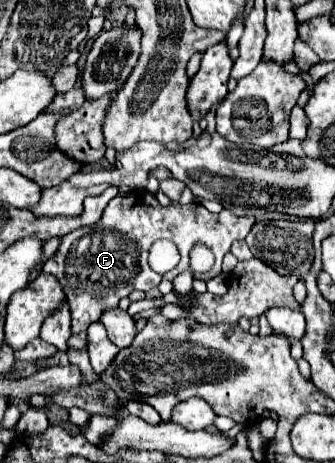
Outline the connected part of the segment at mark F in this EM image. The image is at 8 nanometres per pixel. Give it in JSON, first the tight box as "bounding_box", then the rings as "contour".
{"bounding_box":[44,189,254,333],"contour":[[[136,189],[126,195],[116,195],[104,209],[104,215],[98,223],[80,227],[62,237],[58,251],[44,263],[44,269],[66,269],[66,275],[58,275],[62,289],[66,291],[66,299],[72,313],[72,333],[80,333],[88,329],[90,323],[98,321],[100,315],[108,309],[116,309],[120,299],[128,297],[132,291],[150,291],[158,287],[160,279],[148,267],[148,249],[158,239],[170,239],[176,243],[182,261],[176,269],[166,273],[166,279],[172,281],[176,275],[188,271],[188,253],[194,243],[208,245],[214,255],[216,263],[208,273],[194,275],[196,279],[210,281],[212,277],[220,275],[222,259],[230,251],[234,241],[242,241],[254,225],[254,217],[236,217],[230,211],[210,213],[202,203],[180,205],[172,201],[170,207],[162,207],[158,199],[146,191]]]}

